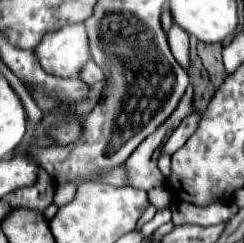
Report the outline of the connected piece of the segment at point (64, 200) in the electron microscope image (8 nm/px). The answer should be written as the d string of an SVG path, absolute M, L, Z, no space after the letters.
M69 183L67 187L61 185L61 187L57 187L57 191L55 191L53 203L55 203L57 207L63 207L63 205L67 205L67 203L73 199L73 195L75 195L75 187L73 187L71 183Z

